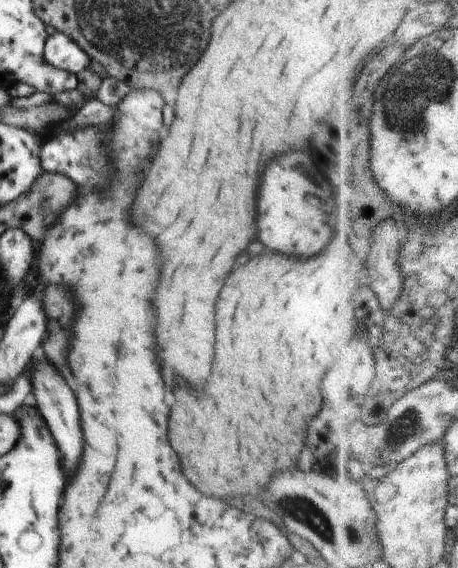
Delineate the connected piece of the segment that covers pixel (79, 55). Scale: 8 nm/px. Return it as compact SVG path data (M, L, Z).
M64 32L47 37L43 56L46 62L64 73L78 74L92 63L91 57Z

